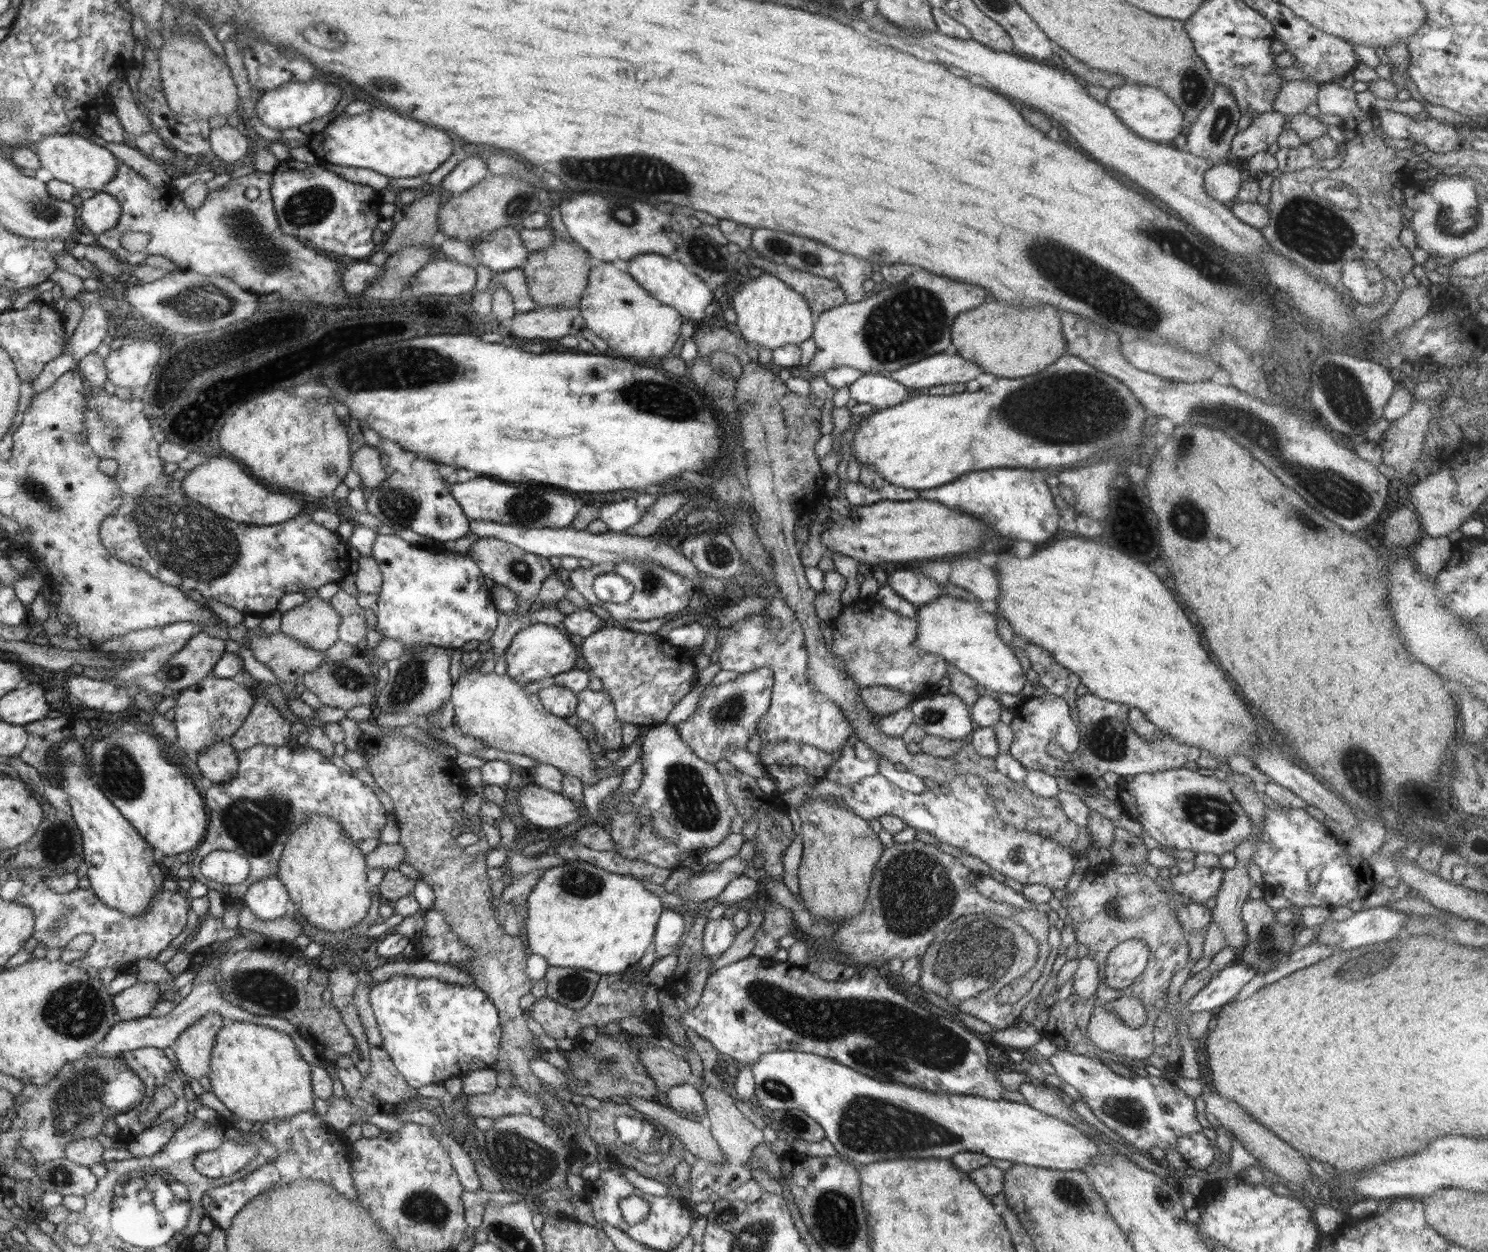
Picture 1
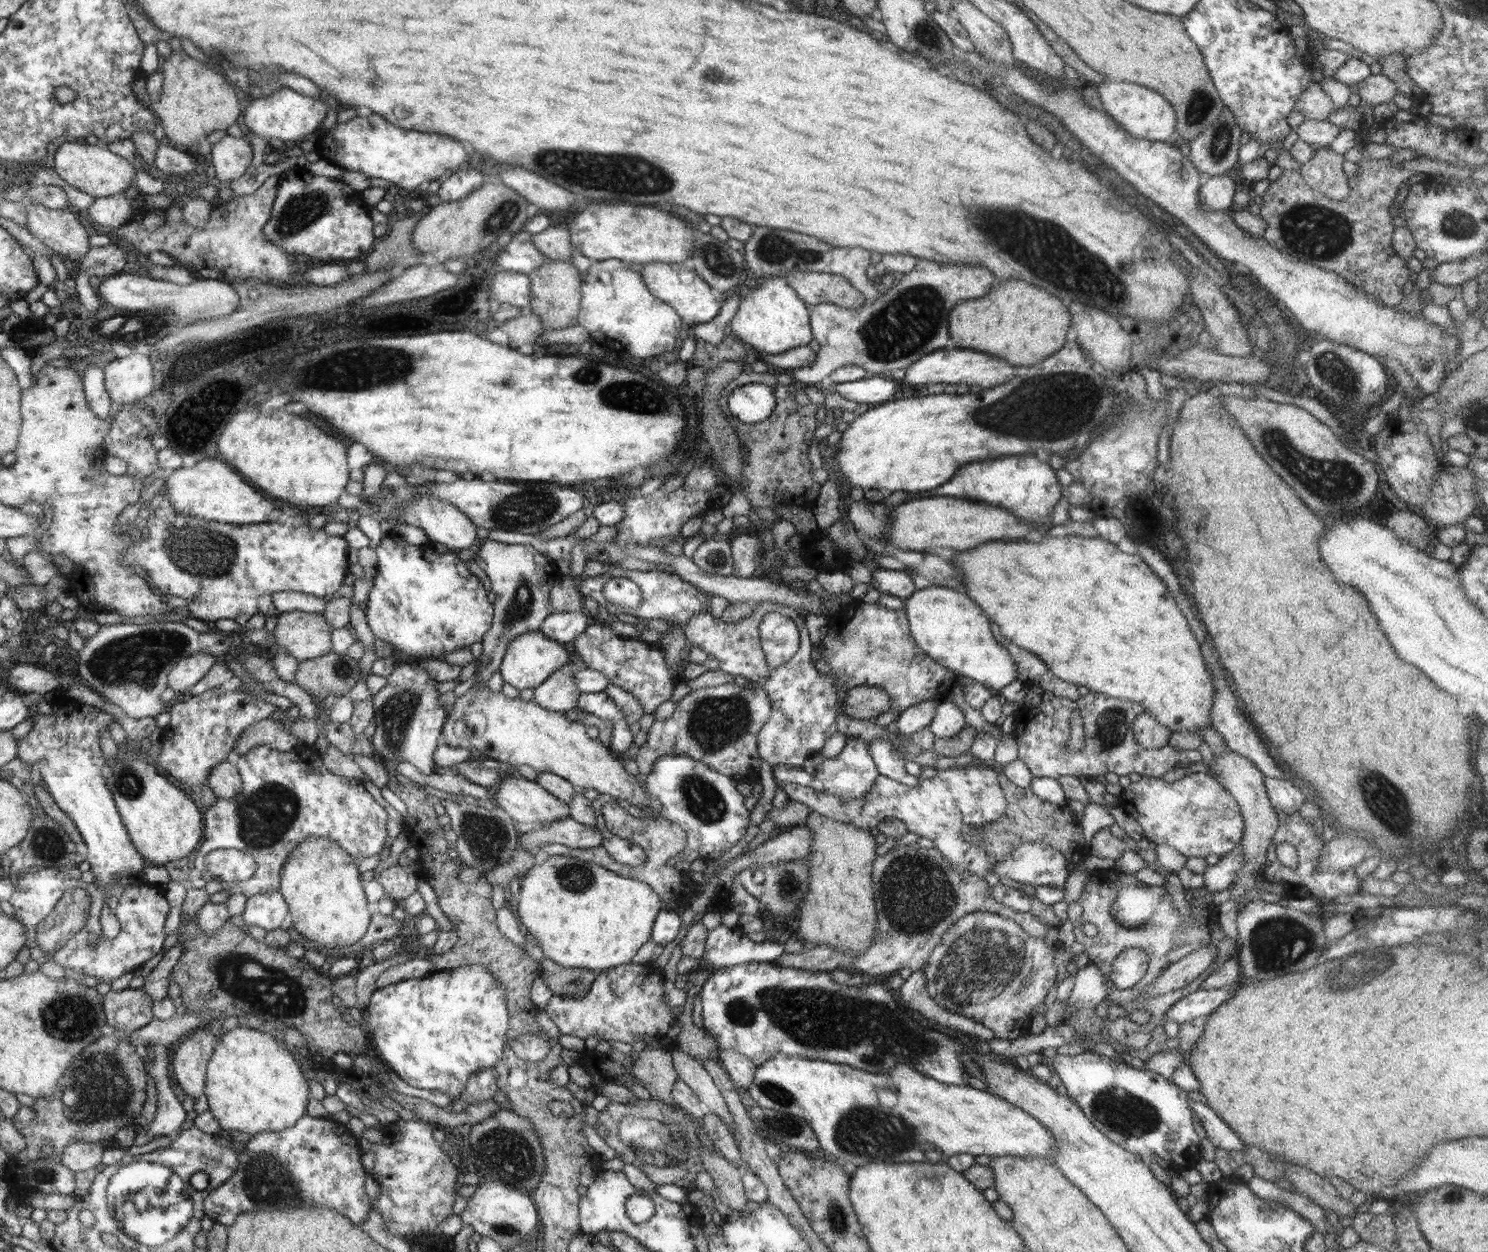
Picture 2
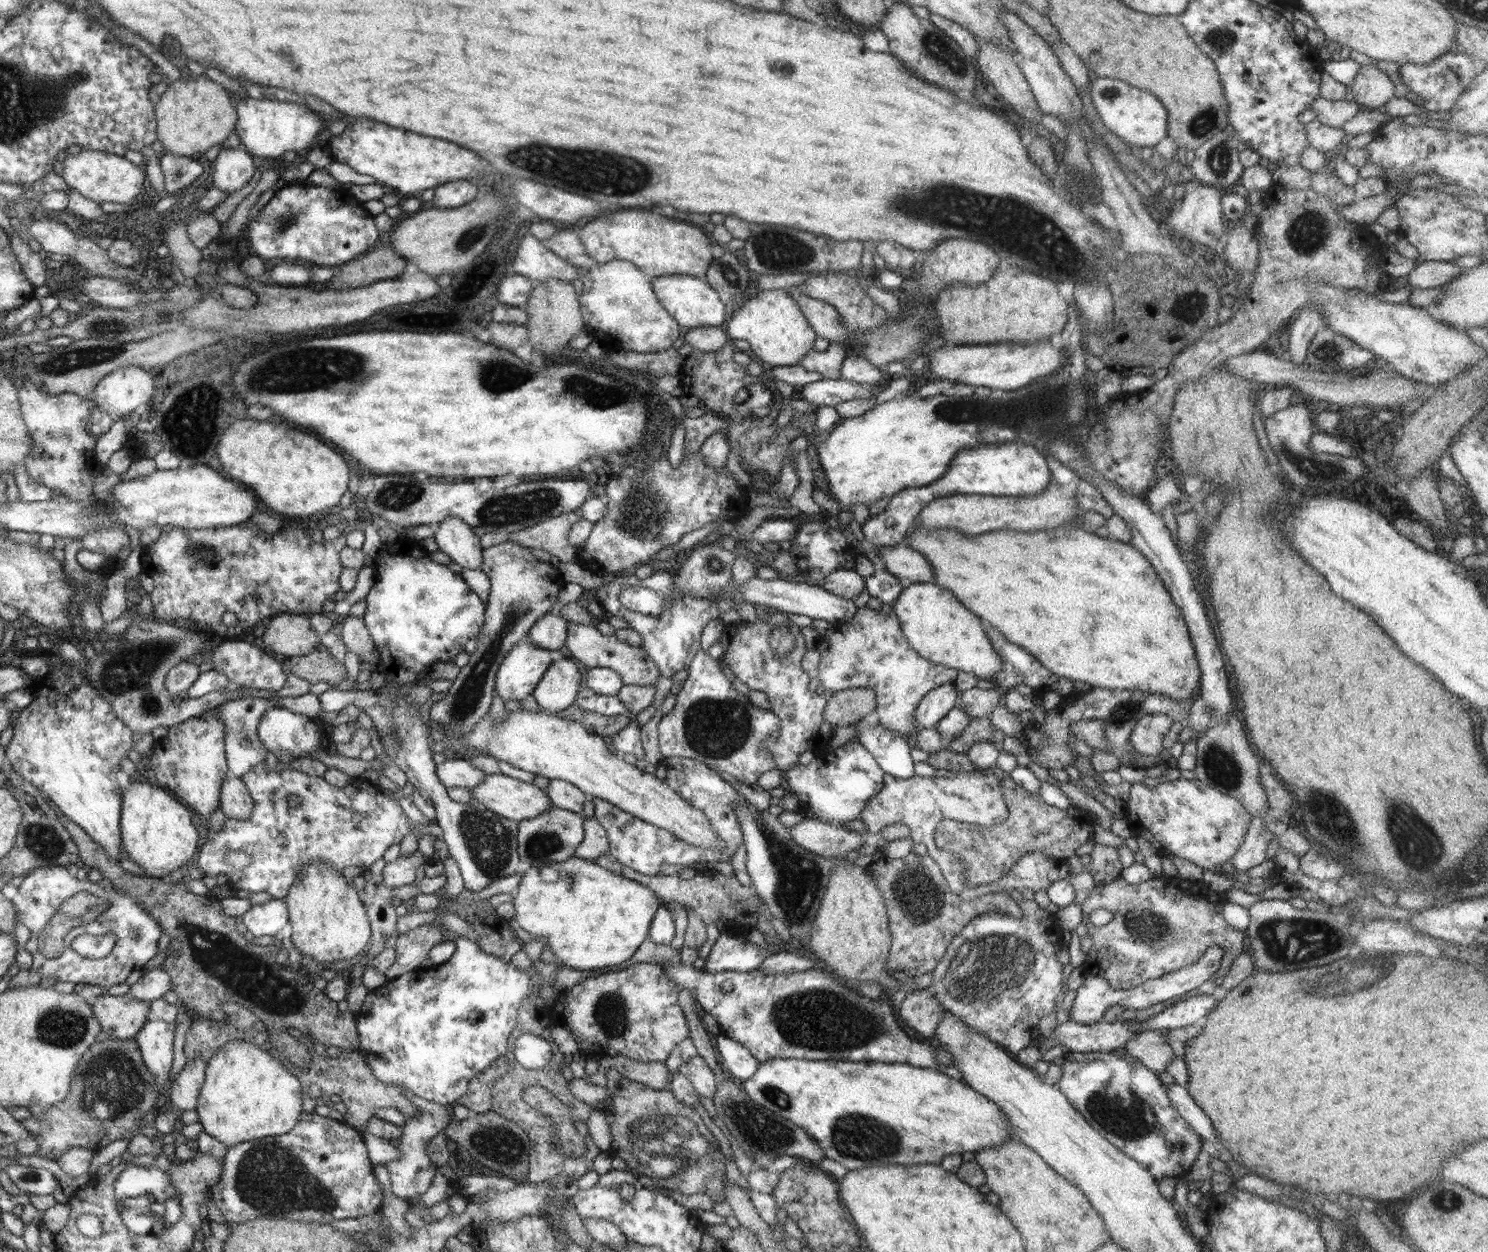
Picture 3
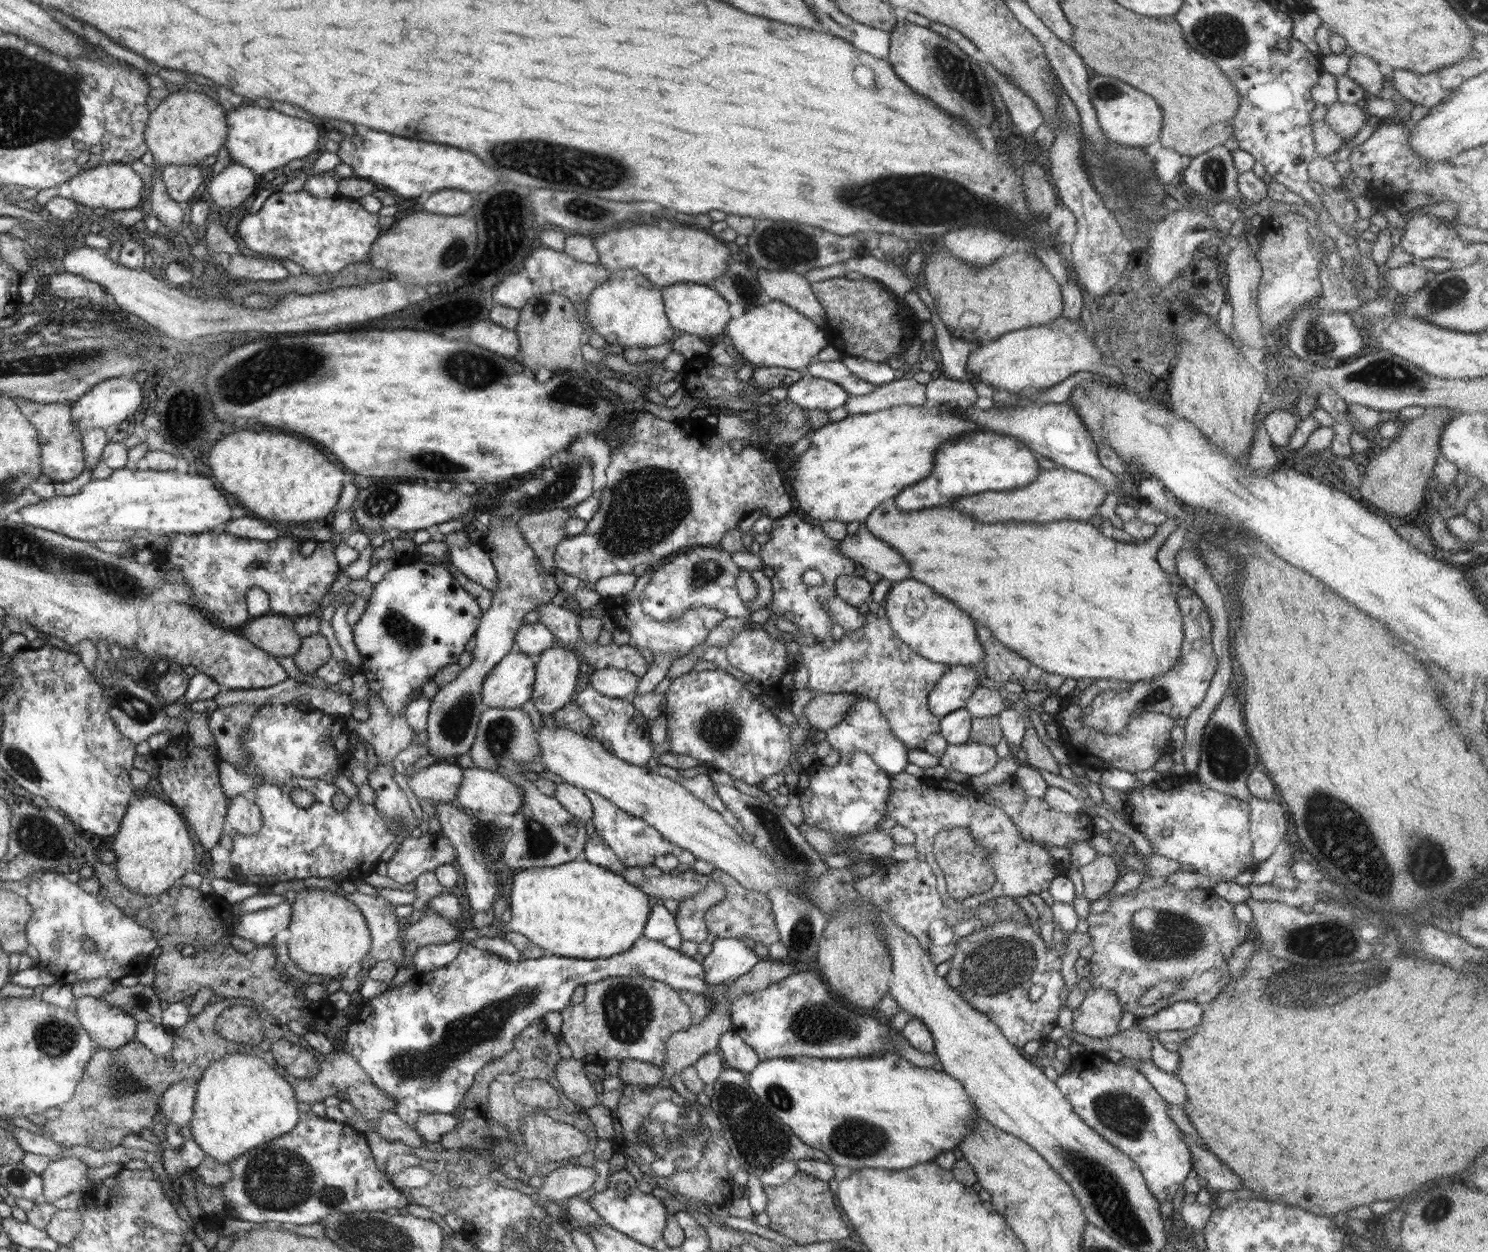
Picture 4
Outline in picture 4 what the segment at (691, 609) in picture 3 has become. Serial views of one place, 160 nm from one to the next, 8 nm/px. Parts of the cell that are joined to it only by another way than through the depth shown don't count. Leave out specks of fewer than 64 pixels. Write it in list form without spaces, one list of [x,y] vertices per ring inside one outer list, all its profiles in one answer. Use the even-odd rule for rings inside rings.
[[[644,573],[642,577],[636,581],[632,591],[626,596],[621,596],[620,599],[606,599],[603,605],[607,610],[618,628],[626,631],[630,635],[631,644],[642,649],[646,648],[653,654],[668,654],[668,656],[686,656],[692,651],[692,648],[703,644],[712,631],[716,629],[718,624],[722,623],[726,616],[724,613],[715,610],[701,607],[685,613],[680,619],[670,623],[660,623],[659,621],[650,618],[642,609],[640,598],[643,596],[644,588],[649,584],[651,576],[649,573]]]

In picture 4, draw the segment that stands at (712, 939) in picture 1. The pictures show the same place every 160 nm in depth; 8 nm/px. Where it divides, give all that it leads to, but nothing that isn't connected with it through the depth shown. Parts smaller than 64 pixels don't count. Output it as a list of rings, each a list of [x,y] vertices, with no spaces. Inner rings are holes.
[[[719,938],[712,943],[711,952],[702,962],[706,981],[710,986],[733,982],[744,976],[762,958],[758,957],[744,940]]]

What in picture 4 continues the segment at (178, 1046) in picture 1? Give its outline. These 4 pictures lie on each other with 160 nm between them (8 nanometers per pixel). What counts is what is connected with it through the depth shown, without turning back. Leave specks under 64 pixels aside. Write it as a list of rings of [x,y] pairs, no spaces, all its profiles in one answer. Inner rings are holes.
[[[188,1079],[172,1085],[163,1093],[159,1104],[162,1116],[176,1127],[189,1125],[194,1119],[197,1094],[198,1081]]]

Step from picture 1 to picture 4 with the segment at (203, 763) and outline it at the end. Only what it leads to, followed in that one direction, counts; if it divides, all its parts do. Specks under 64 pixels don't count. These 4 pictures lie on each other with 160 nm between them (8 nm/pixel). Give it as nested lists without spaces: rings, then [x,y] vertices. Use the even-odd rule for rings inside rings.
[[[247,794],[236,795],[230,799],[225,820],[227,828],[239,835],[254,836],[263,827],[263,815],[259,805]]]

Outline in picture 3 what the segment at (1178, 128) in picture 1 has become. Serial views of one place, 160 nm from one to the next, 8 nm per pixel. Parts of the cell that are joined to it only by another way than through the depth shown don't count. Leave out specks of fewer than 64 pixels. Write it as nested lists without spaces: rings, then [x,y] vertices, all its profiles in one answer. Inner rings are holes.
[[[1096,78],[1091,84],[1090,98],[1106,130],[1122,138],[1125,144],[1138,147],[1154,147],[1167,136],[1168,112],[1162,102],[1146,90],[1132,88],[1122,80]]]

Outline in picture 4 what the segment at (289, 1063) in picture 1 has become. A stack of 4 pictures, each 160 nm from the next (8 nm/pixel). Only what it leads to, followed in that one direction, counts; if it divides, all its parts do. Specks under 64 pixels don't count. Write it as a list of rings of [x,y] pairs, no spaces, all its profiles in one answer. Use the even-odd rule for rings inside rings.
[[[237,1050],[227,1054],[221,1060],[212,1062],[202,1074],[202,1078],[198,1080],[194,1119],[189,1124],[192,1131],[191,1138],[210,1158],[214,1158],[220,1164],[230,1165],[245,1152],[294,1131],[300,1120],[296,1099],[291,1080],[285,1080],[280,1076],[272,1061],[257,1050]]]

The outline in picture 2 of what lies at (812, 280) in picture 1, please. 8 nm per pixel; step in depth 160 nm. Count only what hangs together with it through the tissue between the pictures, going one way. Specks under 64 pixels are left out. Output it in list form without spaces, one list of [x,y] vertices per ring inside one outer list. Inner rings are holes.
[[[794,271],[784,278],[808,306],[827,302],[842,308],[860,308],[868,301],[844,276]]]

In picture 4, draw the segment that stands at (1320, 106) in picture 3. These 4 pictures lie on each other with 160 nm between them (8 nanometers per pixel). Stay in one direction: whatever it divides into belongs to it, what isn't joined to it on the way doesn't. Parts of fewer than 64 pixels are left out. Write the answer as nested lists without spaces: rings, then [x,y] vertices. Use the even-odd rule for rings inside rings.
[[[1340,103],[1328,106],[1324,122],[1330,129],[1340,135],[1345,142],[1354,138],[1371,117],[1362,109],[1361,104]]]

